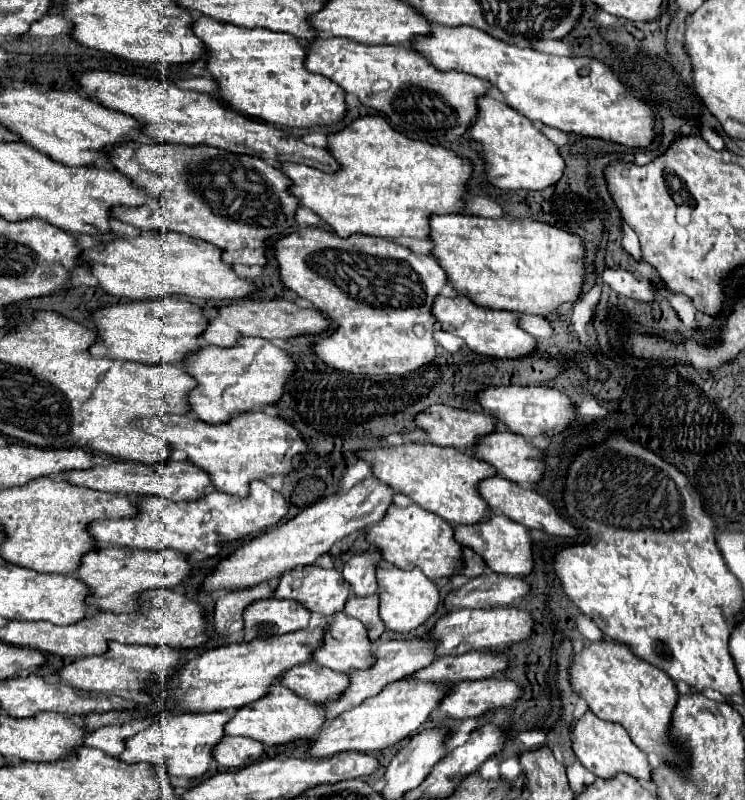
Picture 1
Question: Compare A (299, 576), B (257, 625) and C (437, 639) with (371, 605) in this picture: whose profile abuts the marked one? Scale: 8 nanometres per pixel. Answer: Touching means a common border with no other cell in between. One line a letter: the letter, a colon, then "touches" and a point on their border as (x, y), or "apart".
A: touches (345, 602)
B: apart
C: apart

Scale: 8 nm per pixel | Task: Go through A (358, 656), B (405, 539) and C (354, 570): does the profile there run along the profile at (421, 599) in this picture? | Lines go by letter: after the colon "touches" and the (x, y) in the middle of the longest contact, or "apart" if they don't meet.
A: apart
B: touches (413, 569)
C: touches (376, 580)

